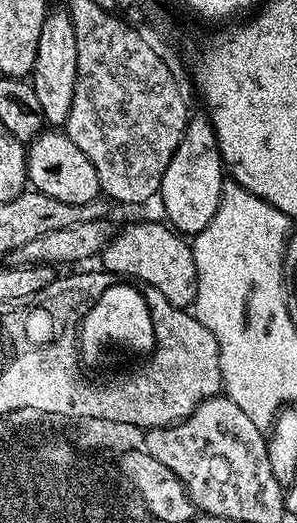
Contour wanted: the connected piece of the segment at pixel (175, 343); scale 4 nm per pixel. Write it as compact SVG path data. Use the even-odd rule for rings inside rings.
M150 289L146 299L156 326L158 353L146 369L131 368L131 373L118 375L118 385L98 385L98 419L132 423L145 430L175 425L209 397L223 392L220 347L216 335L200 323L193 312L183 311L168 303L160 291Z

